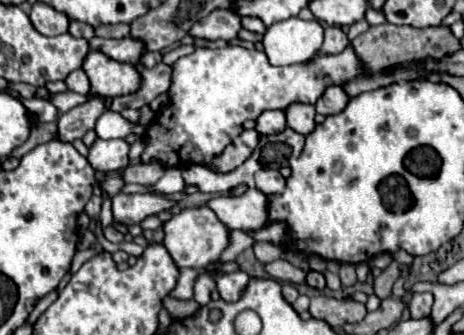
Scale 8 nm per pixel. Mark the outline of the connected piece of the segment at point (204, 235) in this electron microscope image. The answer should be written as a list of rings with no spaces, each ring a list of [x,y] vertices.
[[[211,208],[181,210],[169,222],[165,222],[163,228],[163,244],[179,268],[205,268],[211,262],[217,262],[221,258],[221,252],[229,246],[229,228],[217,218]]]

